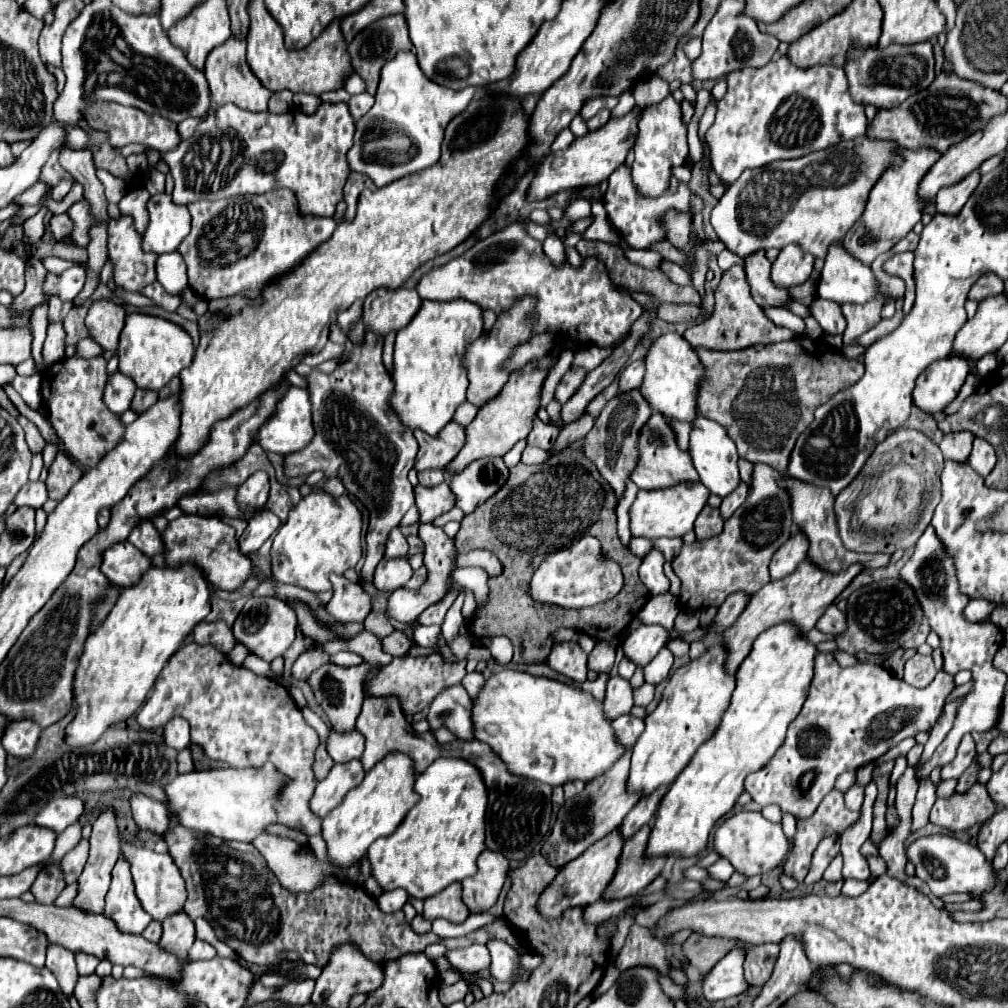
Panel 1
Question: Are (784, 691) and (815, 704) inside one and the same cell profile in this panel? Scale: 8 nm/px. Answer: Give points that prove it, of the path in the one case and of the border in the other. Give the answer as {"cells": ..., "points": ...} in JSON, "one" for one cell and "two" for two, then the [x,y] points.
{"cells":"two","points":[[779,748],[786,740],[790,723],[800,714],[804,701],[808,696],[813,677],[815,654],[818,652]]}

